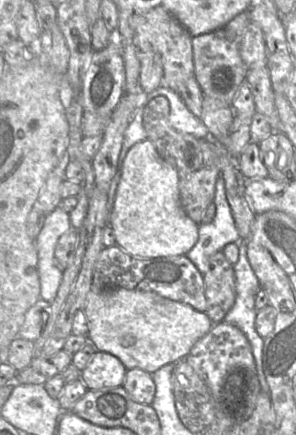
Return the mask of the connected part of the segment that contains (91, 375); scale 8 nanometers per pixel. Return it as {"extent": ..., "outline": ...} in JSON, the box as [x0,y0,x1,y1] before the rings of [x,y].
{"extent":[80,351,126,390],"outline":[[[97,351],[81,371],[80,379],[88,390],[101,390],[123,386],[126,372],[126,367],[116,356]]]}

